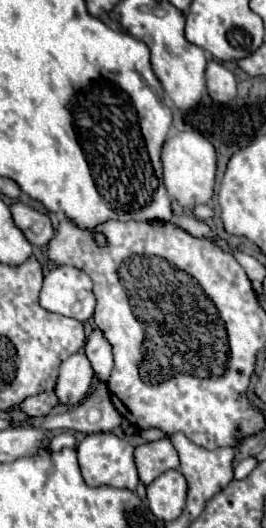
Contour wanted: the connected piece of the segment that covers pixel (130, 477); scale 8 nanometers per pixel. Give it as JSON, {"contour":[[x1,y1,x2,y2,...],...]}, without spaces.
{"contour":[[88,434,76,448,78,452,78,464,82,470,82,476,88,486,112,486,112,488,128,488,136,490,138,486,138,472,134,468,134,448,126,438,120,438,116,434]]}

